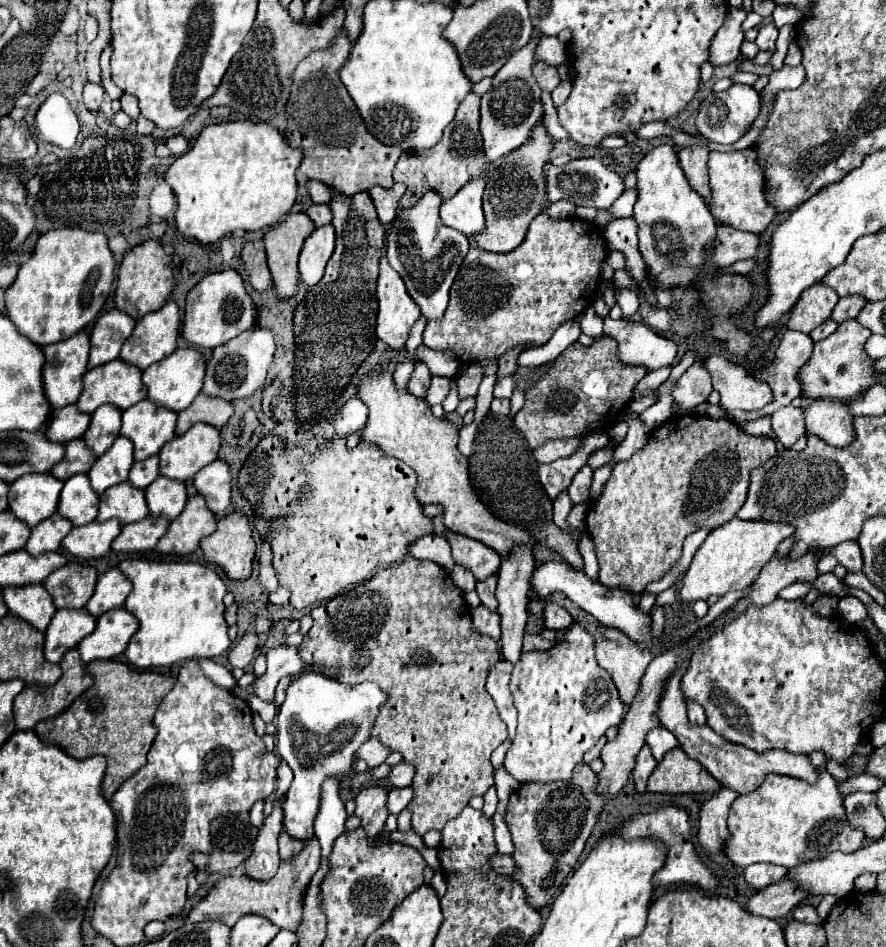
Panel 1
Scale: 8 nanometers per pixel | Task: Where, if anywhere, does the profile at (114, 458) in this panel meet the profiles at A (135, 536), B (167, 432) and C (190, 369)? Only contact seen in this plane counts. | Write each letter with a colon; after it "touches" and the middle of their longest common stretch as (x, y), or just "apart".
A: apart
B: touches (132, 445)
C: apart

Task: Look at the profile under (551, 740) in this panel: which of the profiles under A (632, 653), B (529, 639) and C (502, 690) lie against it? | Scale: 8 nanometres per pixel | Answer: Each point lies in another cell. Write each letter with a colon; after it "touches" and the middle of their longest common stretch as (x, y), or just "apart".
A: touches (600, 665)
B: touches (549, 648)
C: touches (513, 702)

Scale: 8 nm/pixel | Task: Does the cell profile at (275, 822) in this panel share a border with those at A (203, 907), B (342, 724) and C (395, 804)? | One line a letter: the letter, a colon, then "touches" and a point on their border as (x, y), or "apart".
A: touches (261, 879)
B: touches (283, 812)
C: apart

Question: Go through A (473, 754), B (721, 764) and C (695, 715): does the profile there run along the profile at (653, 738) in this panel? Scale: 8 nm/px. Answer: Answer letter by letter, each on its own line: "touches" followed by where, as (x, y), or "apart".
A: apart
B: touches (671, 732)
C: apart

